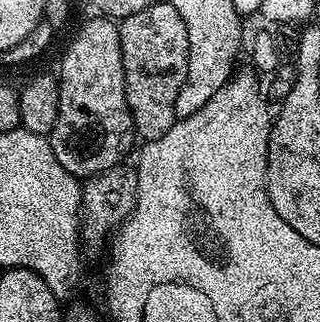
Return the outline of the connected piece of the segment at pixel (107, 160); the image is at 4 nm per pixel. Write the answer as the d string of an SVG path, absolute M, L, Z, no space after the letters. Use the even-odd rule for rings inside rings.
M94 16L88 21L91 22L86 22L79 28L78 35L71 40L70 47L62 58L62 74L58 78L60 112L56 116L53 132L48 135L56 160L60 160L62 167L79 180L119 165L125 159L122 157L129 152L130 145L136 142L134 121L126 99L118 27L109 17Z

